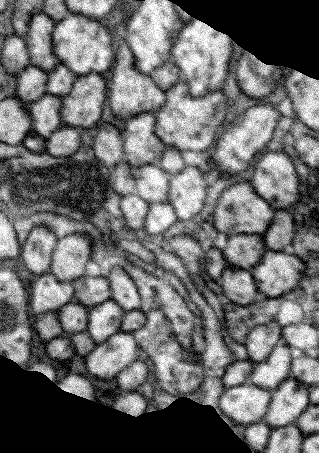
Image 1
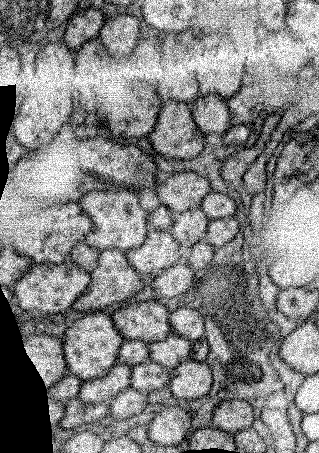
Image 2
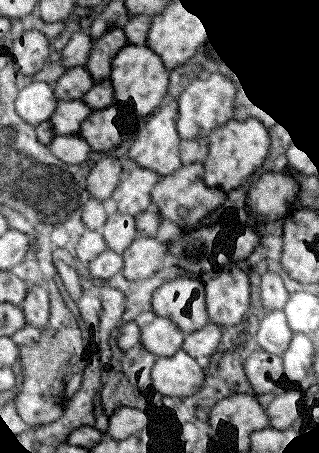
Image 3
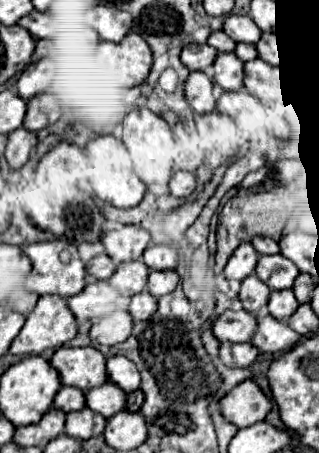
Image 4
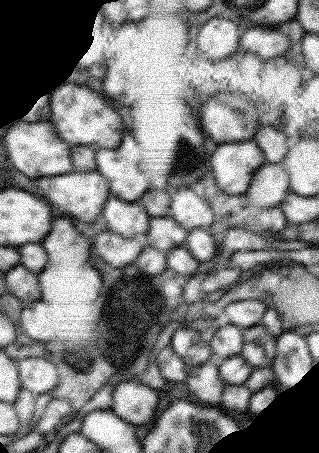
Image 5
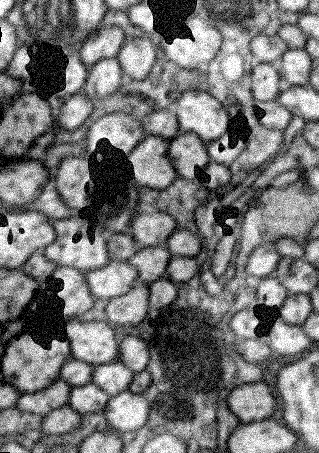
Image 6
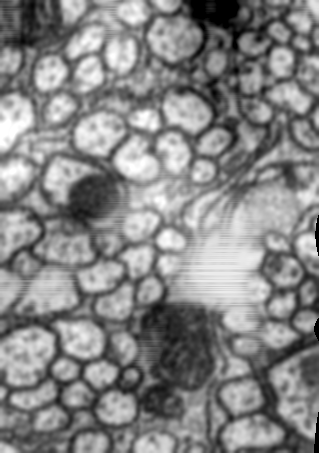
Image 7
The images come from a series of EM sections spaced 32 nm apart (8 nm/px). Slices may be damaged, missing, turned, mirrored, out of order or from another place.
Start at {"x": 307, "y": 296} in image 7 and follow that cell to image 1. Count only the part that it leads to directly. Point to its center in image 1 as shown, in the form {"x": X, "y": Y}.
{"x": 82, "y": 344}

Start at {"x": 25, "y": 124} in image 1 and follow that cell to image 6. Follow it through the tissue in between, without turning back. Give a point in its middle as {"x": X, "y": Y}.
{"x": 127, "y": 412}

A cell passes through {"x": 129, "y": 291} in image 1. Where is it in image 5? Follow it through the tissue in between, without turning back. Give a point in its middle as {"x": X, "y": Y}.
{"x": 247, "y": 314}

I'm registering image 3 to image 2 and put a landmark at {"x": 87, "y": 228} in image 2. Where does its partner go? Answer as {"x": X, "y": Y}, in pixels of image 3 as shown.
{"x": 207, "y": 174}

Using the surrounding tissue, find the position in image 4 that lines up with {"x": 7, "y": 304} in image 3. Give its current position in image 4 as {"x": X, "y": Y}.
{"x": 261, "y": 282}

